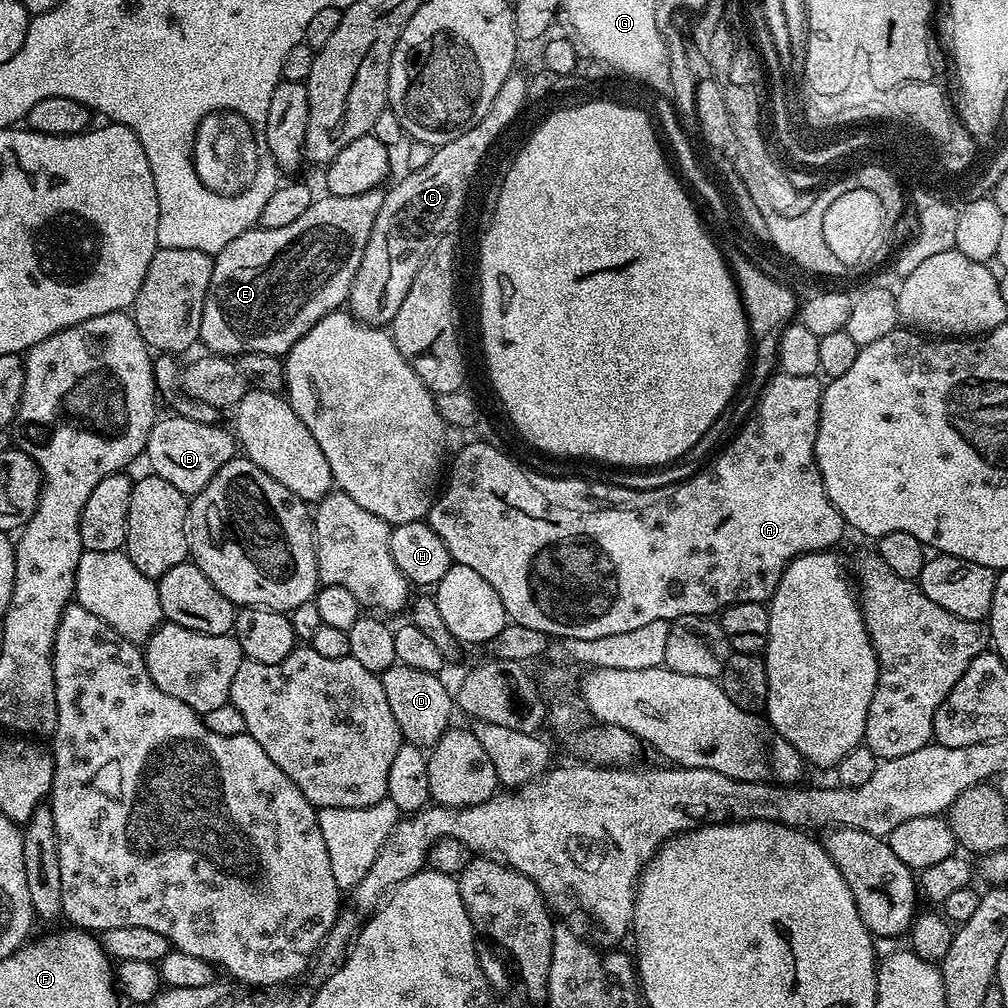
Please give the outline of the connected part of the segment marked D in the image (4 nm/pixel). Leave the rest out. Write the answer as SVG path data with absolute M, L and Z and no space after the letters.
M399 662L390 665L380 676L382 690L386 690L386 699L390 701L390 710L394 714L394 722L398 722L401 737L425 750L432 749L453 723L454 696L440 678L435 672L414 670Z

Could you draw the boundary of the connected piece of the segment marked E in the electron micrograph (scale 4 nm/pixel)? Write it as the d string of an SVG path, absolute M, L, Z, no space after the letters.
M380 188L370 190L366 194L354 194L353 196L334 196L324 194L324 197L313 199L310 210L306 214L299 216L295 222L288 223L287 226L277 228L250 228L248 231L238 234L228 243L221 252L215 253L212 262L212 277L210 286L206 294L206 302L202 310L202 326L200 327L199 343L205 344L209 353L217 356L235 358L242 354L270 354L271 356L283 357L302 338L312 329L318 321L326 318L326 314L343 309L348 302L348 295L354 282L354 274L358 274L358 266L362 262L362 254L366 254L366 242L370 238L370 230L374 226L374 218L378 218L378 210L382 210L384 192Z

